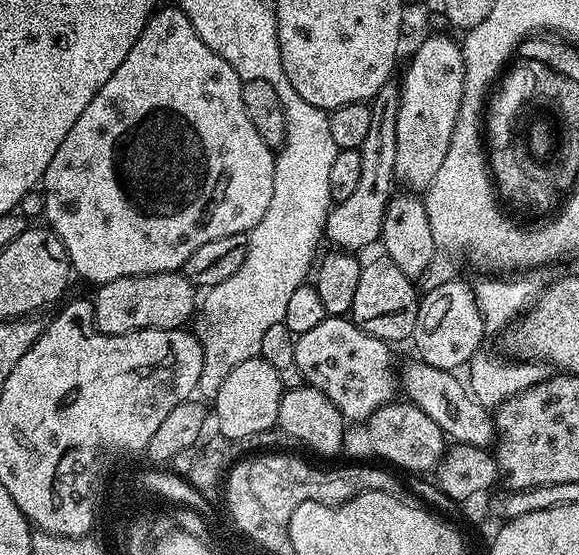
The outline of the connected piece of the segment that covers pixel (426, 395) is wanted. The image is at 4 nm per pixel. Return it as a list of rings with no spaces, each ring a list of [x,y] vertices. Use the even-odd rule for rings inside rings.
[[[419,360],[403,363],[398,377],[407,401],[422,408],[438,428],[442,428],[445,439],[462,446],[491,447],[496,440],[496,420],[493,411],[483,406],[466,385],[459,373],[442,368],[434,368]],[[460,377],[460,378],[459,378]]]

